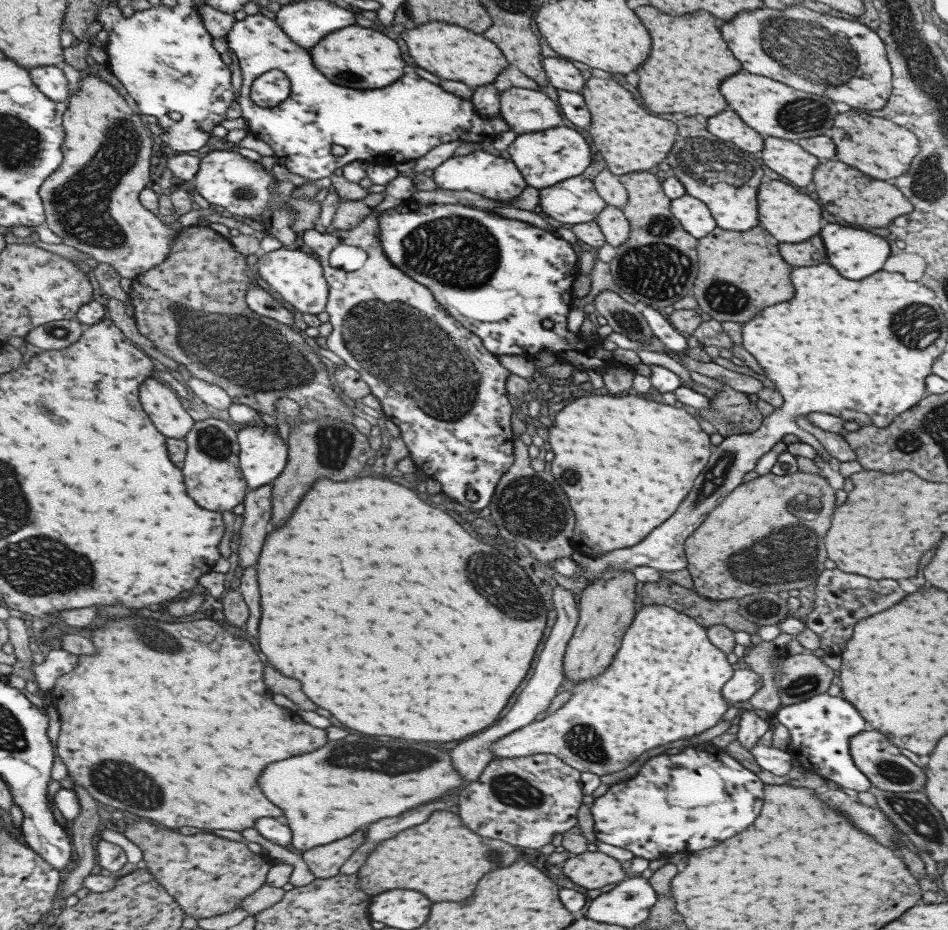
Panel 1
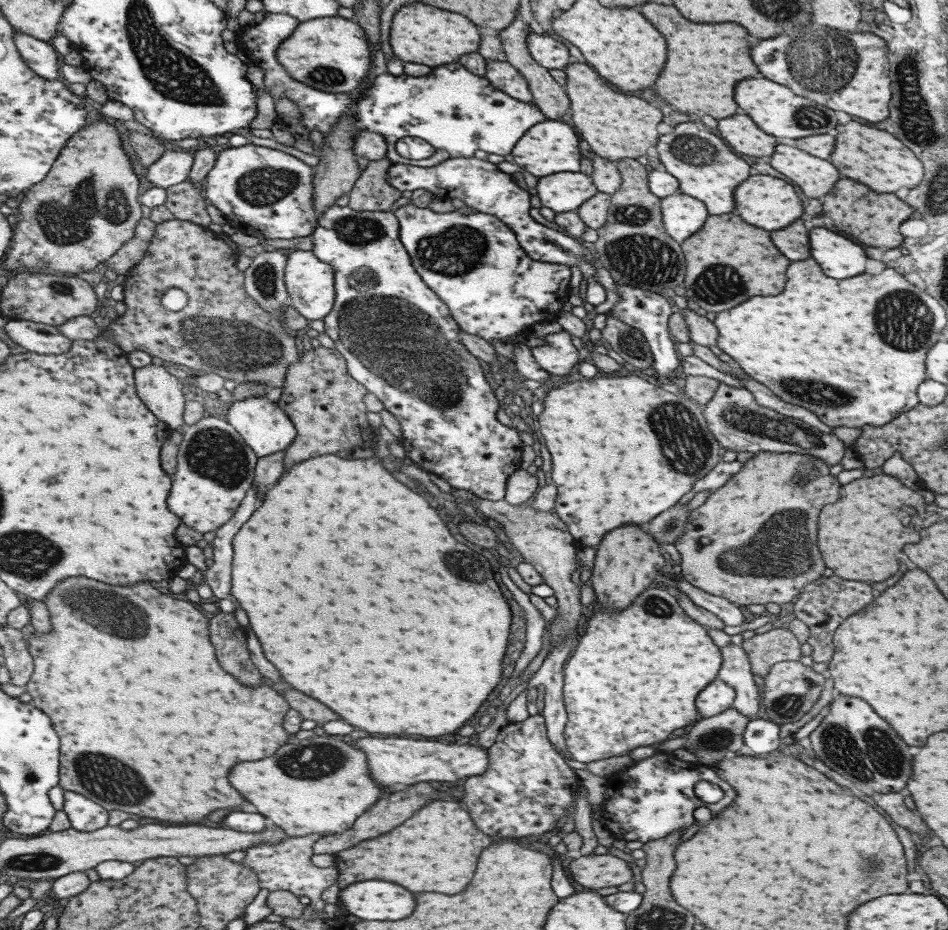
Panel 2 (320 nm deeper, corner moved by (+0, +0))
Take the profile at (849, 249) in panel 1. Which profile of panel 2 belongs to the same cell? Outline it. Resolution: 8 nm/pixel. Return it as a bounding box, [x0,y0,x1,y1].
[809,228,865,278]

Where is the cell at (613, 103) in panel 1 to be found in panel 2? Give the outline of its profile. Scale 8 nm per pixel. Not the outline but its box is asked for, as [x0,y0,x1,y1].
[562,60,661,162]

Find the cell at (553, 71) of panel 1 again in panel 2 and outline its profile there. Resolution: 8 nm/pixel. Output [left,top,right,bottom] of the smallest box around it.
[526,30,572,70]

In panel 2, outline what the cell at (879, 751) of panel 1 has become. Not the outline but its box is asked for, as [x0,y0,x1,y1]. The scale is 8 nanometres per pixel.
[806,695,917,793]

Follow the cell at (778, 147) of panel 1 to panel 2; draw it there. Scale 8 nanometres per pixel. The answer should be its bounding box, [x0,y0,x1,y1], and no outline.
[768,141,839,198]

